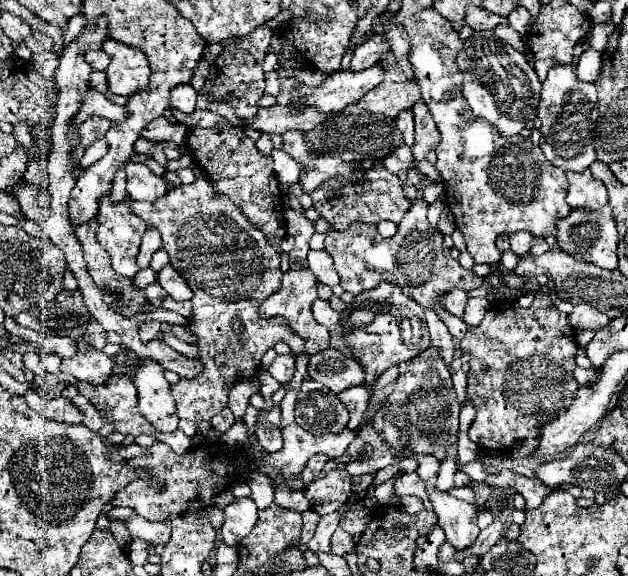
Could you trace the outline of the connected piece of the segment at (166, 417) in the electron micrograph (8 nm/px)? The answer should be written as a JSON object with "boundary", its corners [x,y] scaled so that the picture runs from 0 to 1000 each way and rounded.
{"boundary":[[[225,627],[225,641],[215,651],[215,672],[221,689],[221,717],[253,752],[282,745],[279,696],[272,689],[272,668],[260,655],[260,637],[250,627]]]}

